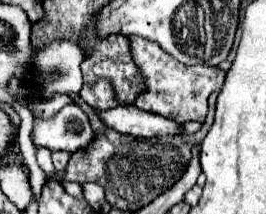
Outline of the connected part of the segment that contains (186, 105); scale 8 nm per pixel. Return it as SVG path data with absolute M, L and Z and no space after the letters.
M128 37L132 59L136 61L140 75L144 79L144 91L136 97L134 107L156 113L172 119L180 124L187 121L204 121L208 113L208 97L214 89L220 89L224 83L226 73L218 67L208 65L182 65L176 59L172 59L160 45L144 39L144 37Z

